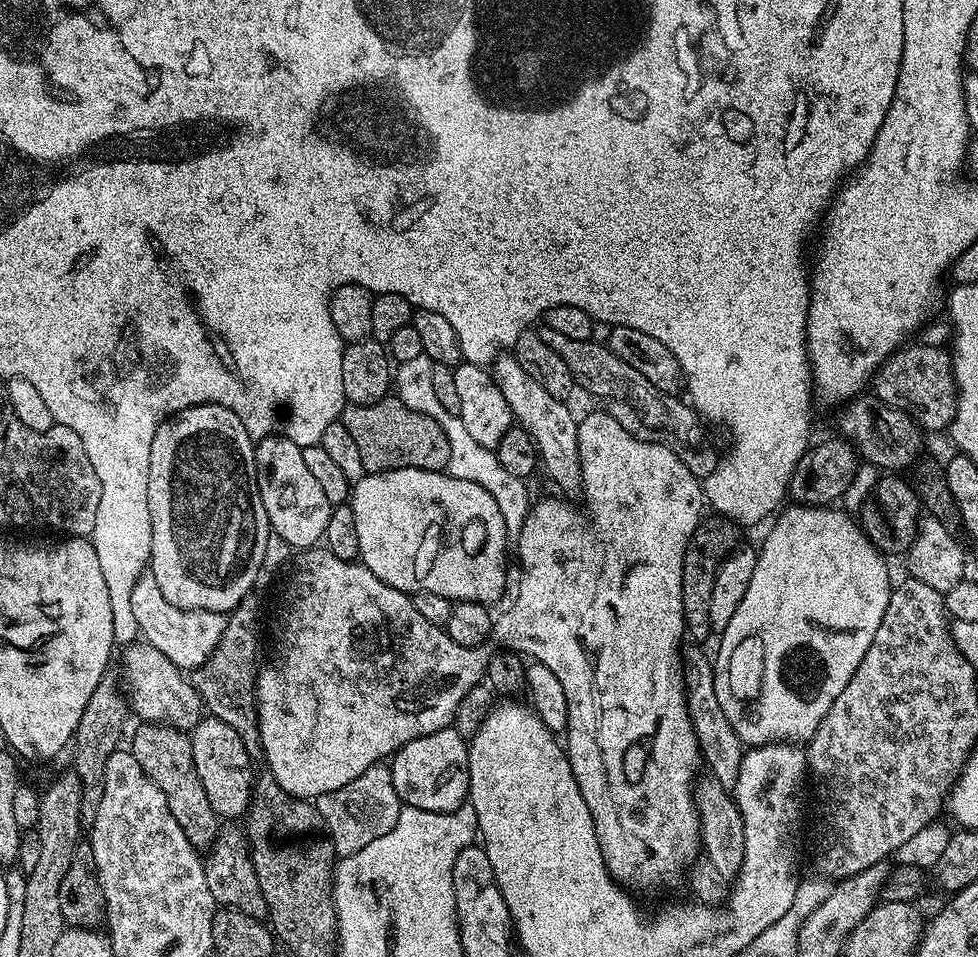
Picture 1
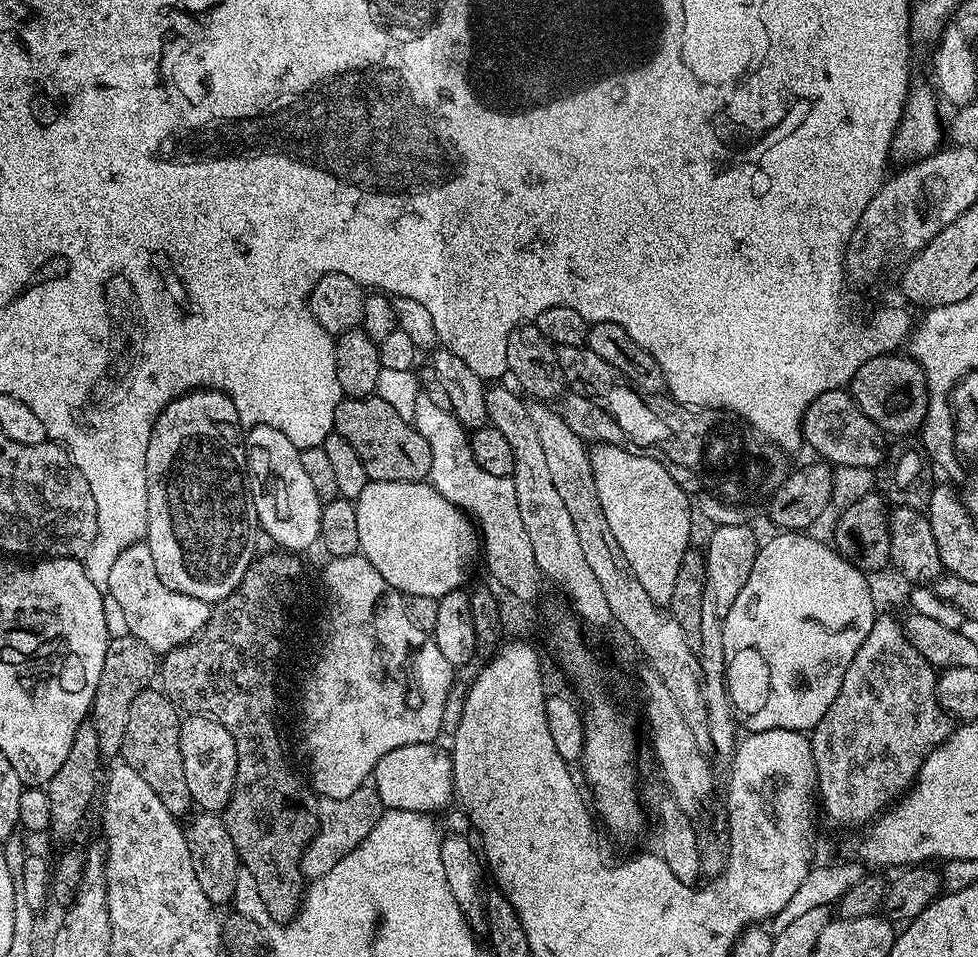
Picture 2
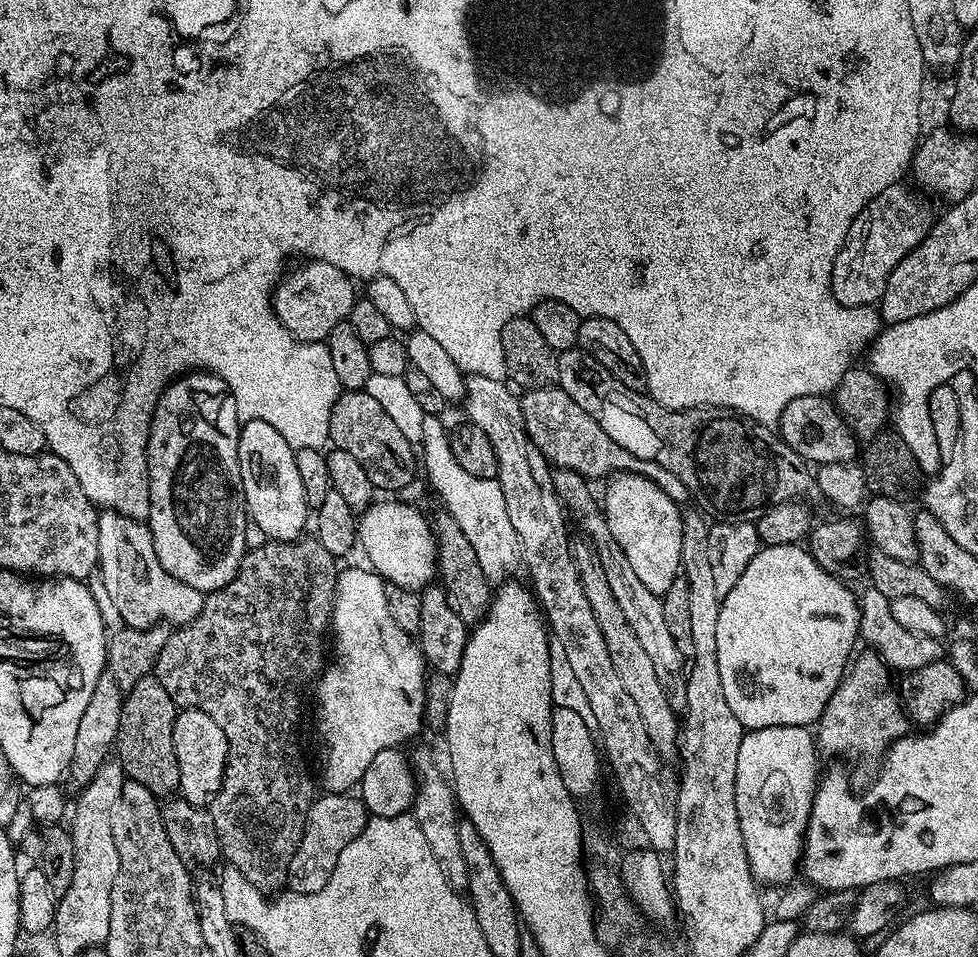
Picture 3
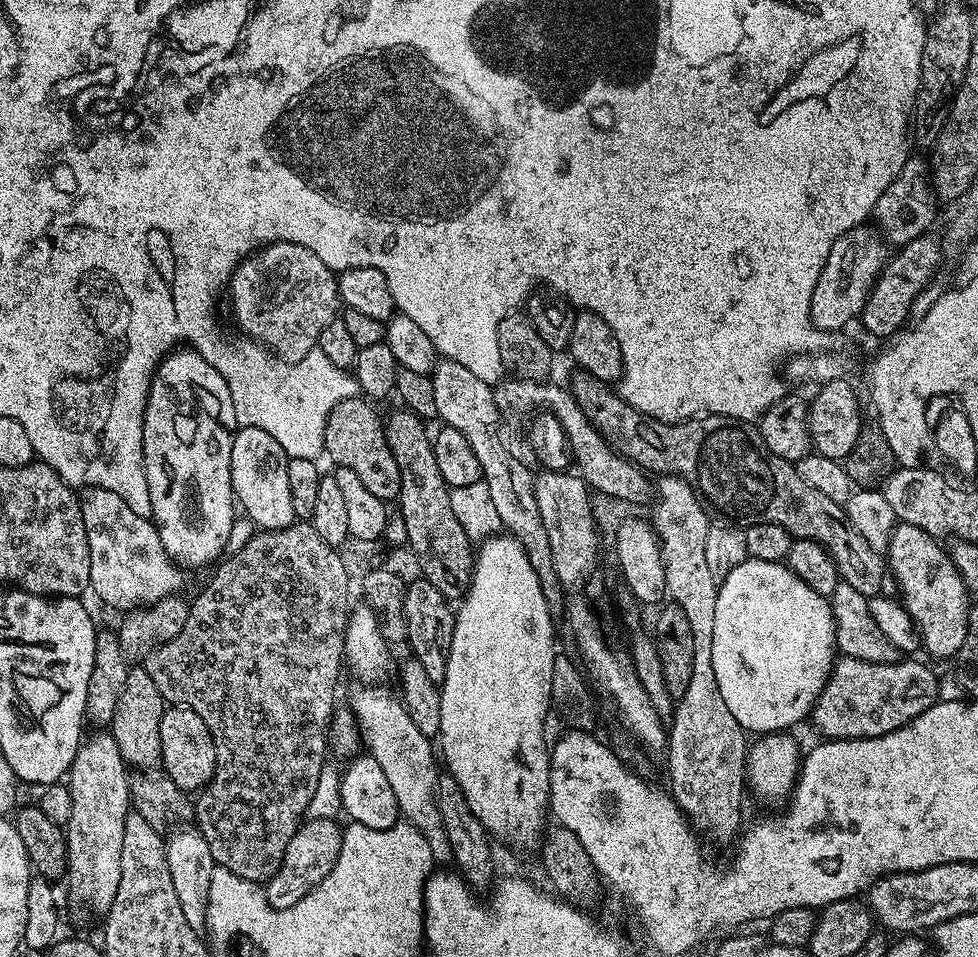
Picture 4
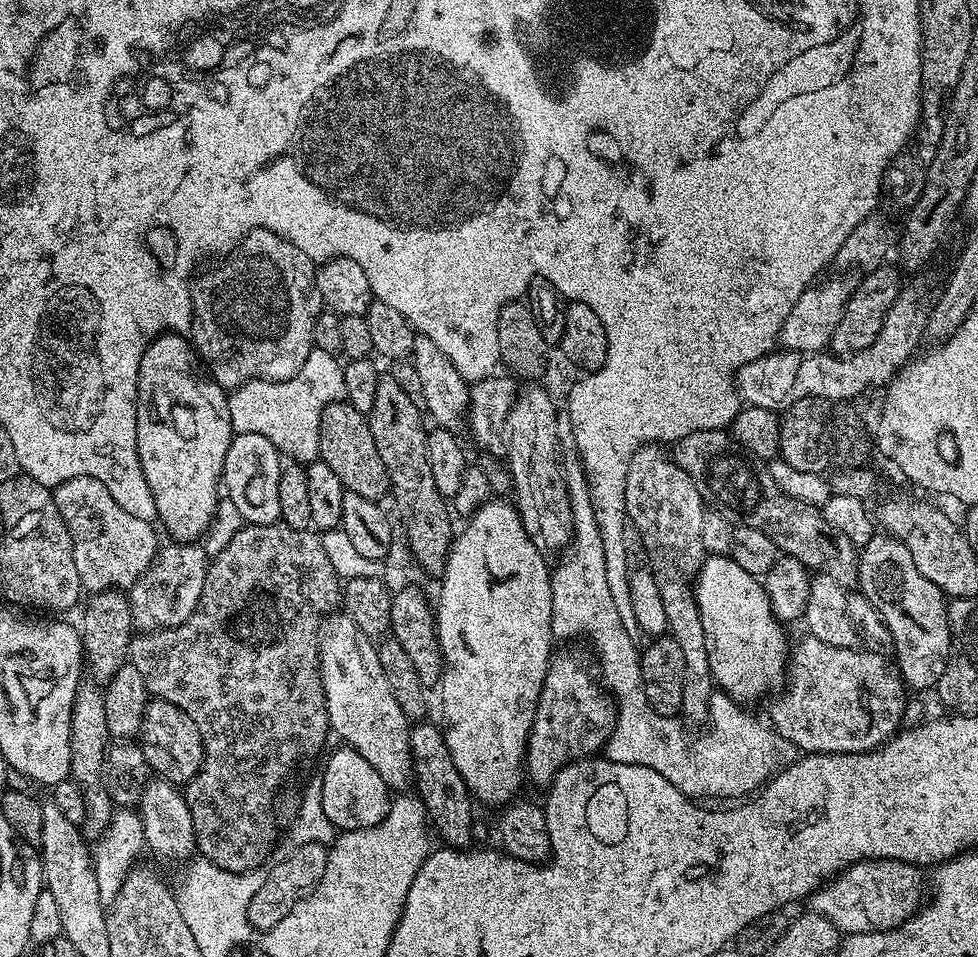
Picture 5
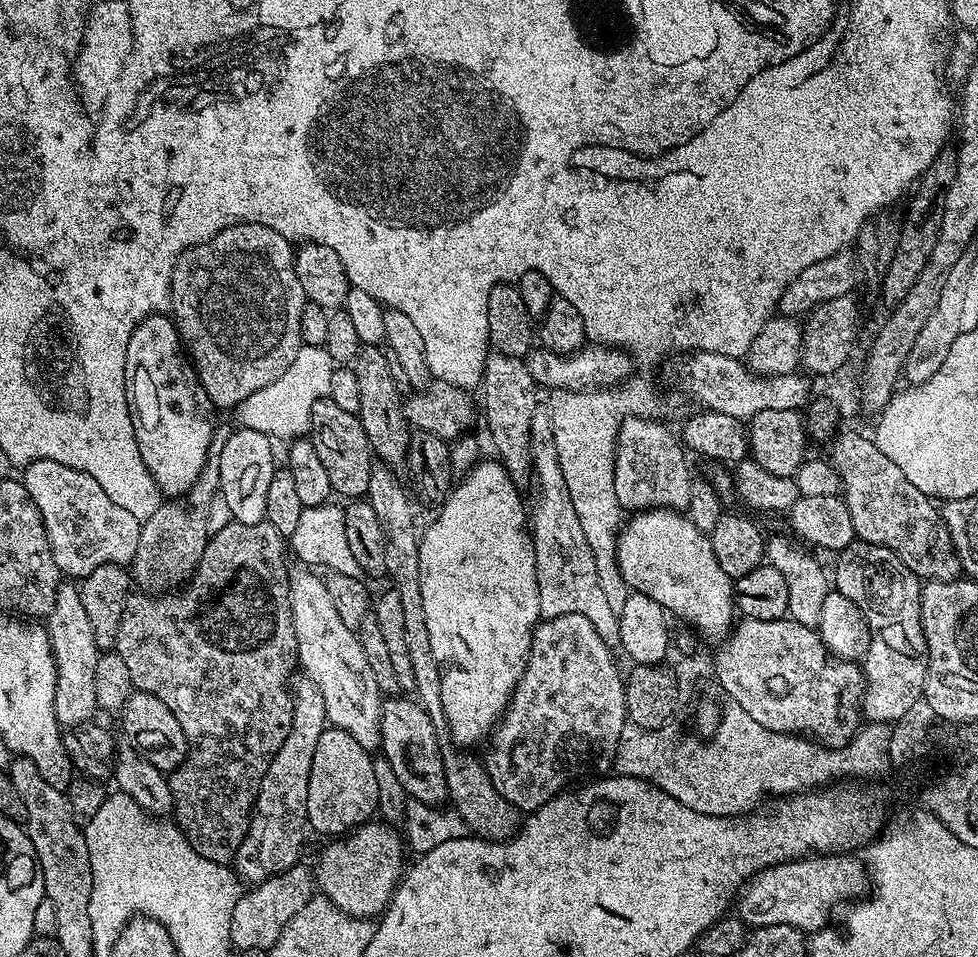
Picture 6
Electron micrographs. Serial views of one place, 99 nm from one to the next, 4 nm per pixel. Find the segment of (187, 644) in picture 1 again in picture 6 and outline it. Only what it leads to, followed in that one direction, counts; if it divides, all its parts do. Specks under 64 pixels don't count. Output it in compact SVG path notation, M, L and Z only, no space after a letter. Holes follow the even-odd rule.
M35 460L23 472L22 483L38 506L52 557L65 577L82 578L103 564L131 565L142 522L130 510L122 510L118 502L110 502L106 490L90 474L49 460Z

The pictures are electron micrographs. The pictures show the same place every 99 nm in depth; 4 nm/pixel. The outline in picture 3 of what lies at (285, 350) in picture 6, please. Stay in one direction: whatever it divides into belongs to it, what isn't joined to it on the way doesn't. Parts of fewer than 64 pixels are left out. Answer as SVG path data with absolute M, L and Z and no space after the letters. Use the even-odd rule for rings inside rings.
M314 259L301 264L304 265L293 272L291 269L276 285L271 301L280 325L288 331L289 336L312 346L327 341L330 330L347 321L352 307L356 305L358 293L352 285L355 284L353 277L338 270L338 266Z

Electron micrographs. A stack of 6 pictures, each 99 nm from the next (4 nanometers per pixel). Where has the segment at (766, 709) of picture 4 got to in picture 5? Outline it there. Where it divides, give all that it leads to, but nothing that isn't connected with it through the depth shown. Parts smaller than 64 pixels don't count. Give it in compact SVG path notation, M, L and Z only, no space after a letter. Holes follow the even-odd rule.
M725 554L722 556L709 555L704 561L704 565L694 581L694 595L696 597L696 605L698 606L698 614L702 618L702 630L706 634L706 650L708 651L708 661L710 662L710 670L712 671L712 679L718 685L719 691L732 697L733 700L739 702L747 702L746 700L756 700L771 684L779 685L786 676L786 665L790 655L790 640L784 637L784 632L781 621L778 619L775 612L772 610L772 602L768 597L763 583L757 577L752 576L746 570L742 570L742 566L738 566L738 562L732 560L731 555Z

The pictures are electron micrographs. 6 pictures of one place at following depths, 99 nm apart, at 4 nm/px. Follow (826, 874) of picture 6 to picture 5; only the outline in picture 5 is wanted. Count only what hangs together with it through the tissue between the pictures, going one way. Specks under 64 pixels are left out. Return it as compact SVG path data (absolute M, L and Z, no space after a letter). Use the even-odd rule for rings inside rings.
M860 860L850 864L839 876L832 877L823 886L816 889L810 897L811 911L824 916L844 934L862 932L884 932L887 928L898 928L911 916L920 911L926 900L926 876L915 864L901 860Z

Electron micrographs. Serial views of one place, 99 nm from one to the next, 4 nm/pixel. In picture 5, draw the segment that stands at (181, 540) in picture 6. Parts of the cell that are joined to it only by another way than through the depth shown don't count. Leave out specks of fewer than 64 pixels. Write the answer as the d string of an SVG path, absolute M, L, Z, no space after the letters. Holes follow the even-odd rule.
M168 542L157 551L152 565L127 589L128 605L132 611L133 629L141 633L157 632L163 628L182 626L202 598L204 579L208 577L210 557L196 542ZM159 580L169 580L168 588ZM168 592L172 596L168 596ZM181 594L181 596L176 596Z

